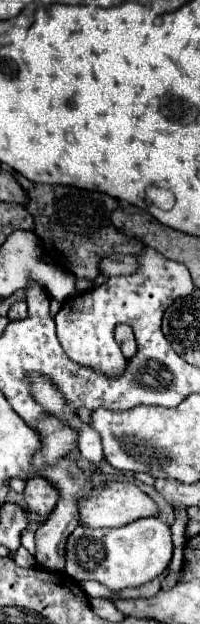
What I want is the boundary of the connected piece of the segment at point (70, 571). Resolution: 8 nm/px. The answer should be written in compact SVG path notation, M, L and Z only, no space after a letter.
M157 517L139 519L119 529L93 529L79 525L65 545L65 573L77 583L99 581L113 591L139 587L165 573L171 555L171 529Z

